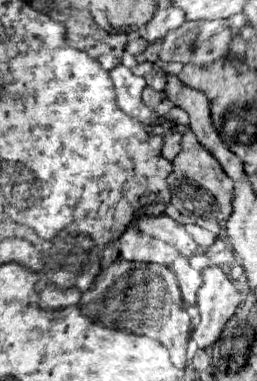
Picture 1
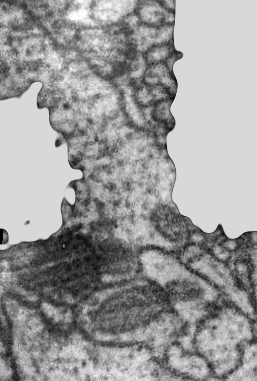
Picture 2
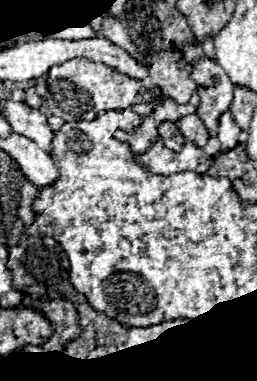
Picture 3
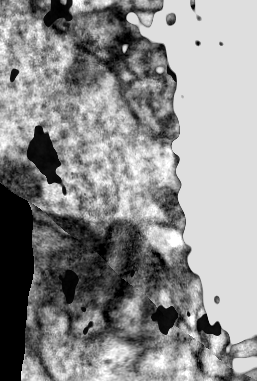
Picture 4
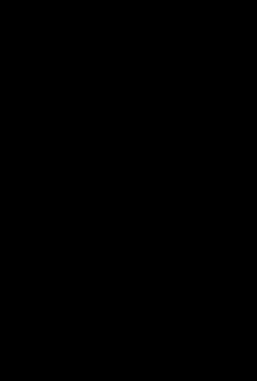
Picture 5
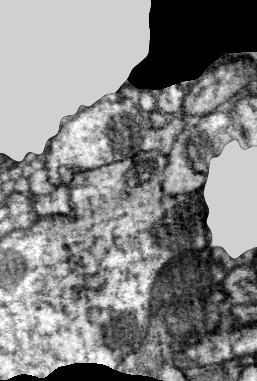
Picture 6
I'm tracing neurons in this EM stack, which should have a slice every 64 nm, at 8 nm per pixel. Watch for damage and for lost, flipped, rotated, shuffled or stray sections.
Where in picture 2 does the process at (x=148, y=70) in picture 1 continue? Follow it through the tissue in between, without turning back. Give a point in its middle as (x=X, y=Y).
(x=156, y=75)

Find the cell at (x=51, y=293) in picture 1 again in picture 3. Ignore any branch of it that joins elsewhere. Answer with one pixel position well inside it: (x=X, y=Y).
(x=4, y=294)

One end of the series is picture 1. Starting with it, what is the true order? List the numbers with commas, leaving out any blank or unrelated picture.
1, 3, 2, 4, 6

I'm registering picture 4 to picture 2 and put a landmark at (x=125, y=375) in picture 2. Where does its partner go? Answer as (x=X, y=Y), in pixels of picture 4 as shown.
(x=173, y=365)

